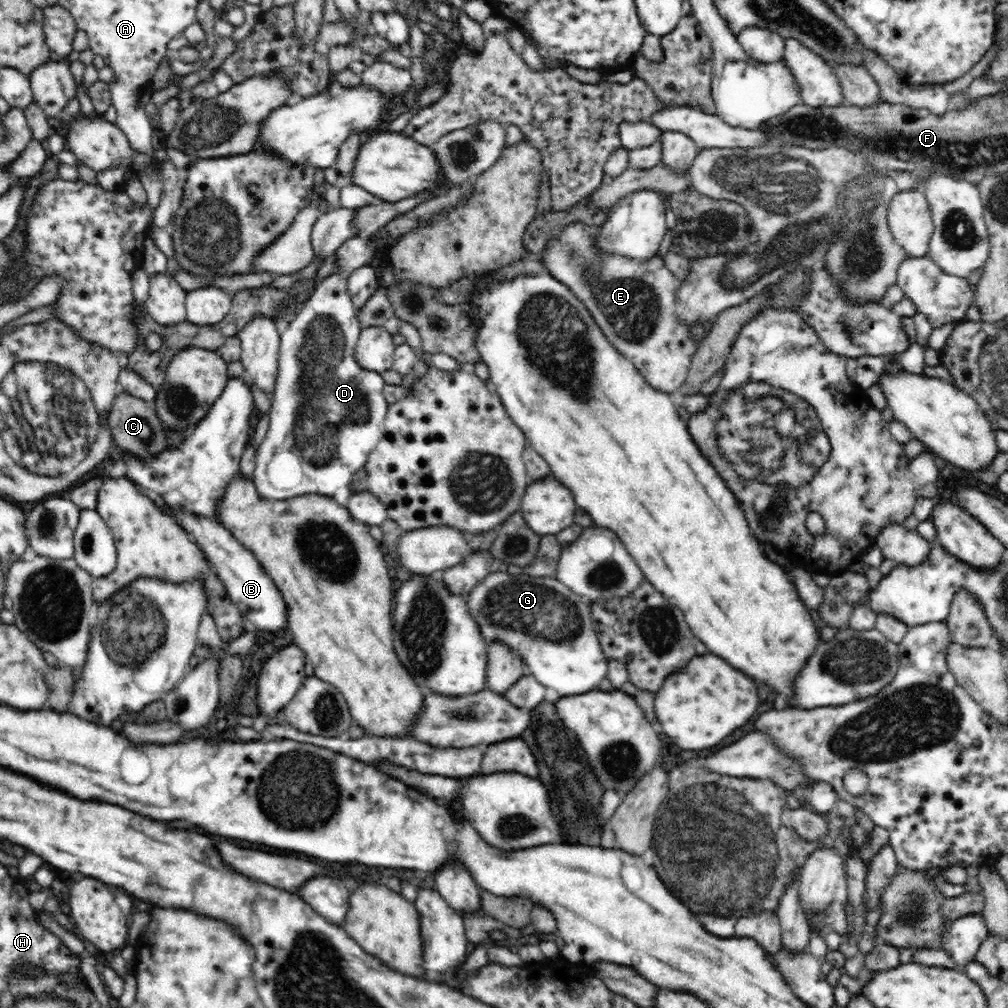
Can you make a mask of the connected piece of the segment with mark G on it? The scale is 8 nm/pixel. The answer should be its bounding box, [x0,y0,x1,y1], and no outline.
[467,570,609,696]

